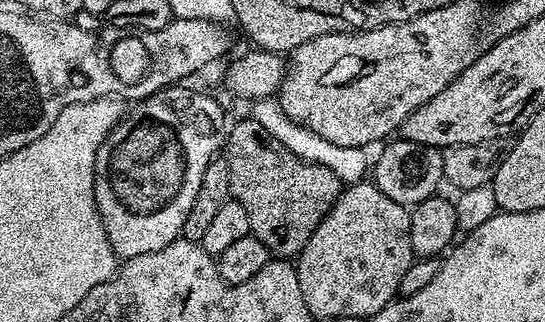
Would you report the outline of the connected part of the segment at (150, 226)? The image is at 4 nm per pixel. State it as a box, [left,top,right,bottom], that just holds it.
[95,84,224,259]

